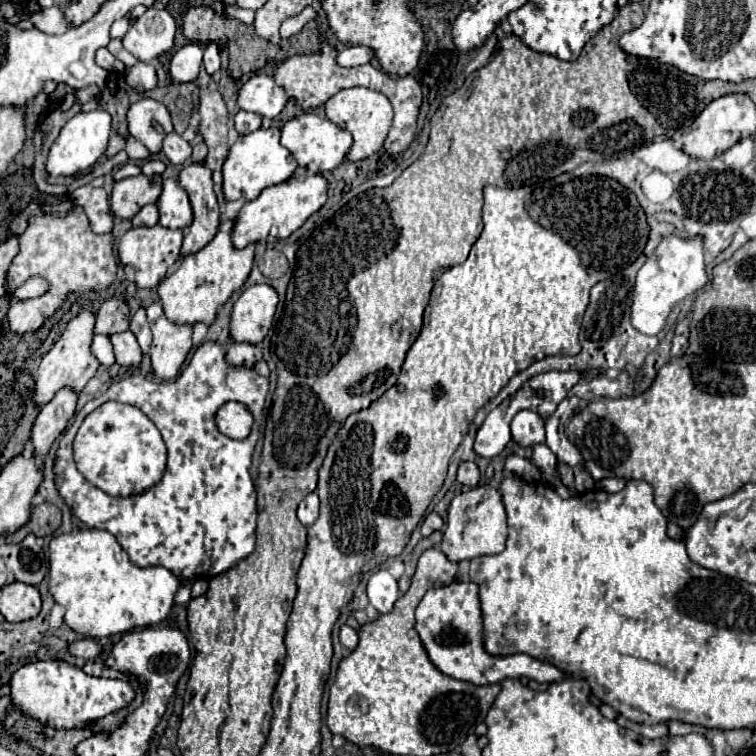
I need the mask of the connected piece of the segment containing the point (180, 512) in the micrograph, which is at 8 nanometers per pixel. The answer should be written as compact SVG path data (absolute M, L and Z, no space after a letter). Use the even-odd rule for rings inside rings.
M211 340L203 342L195 350L189 366L185 370L181 370L181 374L175 380L173 378L171 380L153 380L153 378L145 378L141 374L131 374L127 378L121 378L121 380L113 382L103 396L87 402L81 408L81 412L75 414L73 424L65 430L65 434L59 442L55 468L53 468L55 476L57 476L55 478L57 490L65 498L65 502L69 504L73 514L87 528L99 528L99 530L111 532L117 538L117 542L121 544L121 548L129 554L129 558L135 566L165 566L181 582L195 582L199 578L211 580L219 574L225 574L225 572L233 570L241 560L251 556L255 550L255 520L258 517L257 494L251 474L249 474L249 466L251 466L255 444L261 437L263 404L265 404L267 392L269 392L267 378L261 378L251 368L229 364L225 360L225 346L219 342L211 342ZM109 400L137 406L147 418L153 420L153 424L159 428L163 442L167 446L167 468L163 472L163 478L155 486L145 490L143 494L125 496L125 498L109 496L103 490L95 488L91 482L87 482L85 476L75 466L75 460L73 460L75 432L79 430L81 422L85 420L85 416L89 412L93 412L95 408L99 408L101 404L105 404ZM225 402L241 402L249 410L253 410L255 422L253 422L253 430L247 438L233 440L219 432L219 428L215 424L215 414Z

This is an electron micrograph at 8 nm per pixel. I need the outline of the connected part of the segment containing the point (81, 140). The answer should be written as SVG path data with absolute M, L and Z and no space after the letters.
M105 110L79 112L61 130L59 138L53 142L47 158L47 172L51 176L73 176L81 170L91 168L105 152L111 134L111 116Z

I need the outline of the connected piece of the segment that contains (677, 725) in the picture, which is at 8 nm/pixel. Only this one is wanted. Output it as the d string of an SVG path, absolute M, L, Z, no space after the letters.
M675 720L667 722L667 726L669 726L669 736L685 736L689 732L699 732L699 734L707 732L703 726L691 726L691 724L685 724L685 722L675 722Z

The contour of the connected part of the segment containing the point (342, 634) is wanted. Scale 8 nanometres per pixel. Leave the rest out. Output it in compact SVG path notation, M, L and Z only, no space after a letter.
M347 624L339 628L339 638L341 638L341 644L343 644L347 650L353 650L353 648L357 646L357 642L359 642L357 632L355 632L353 628L349 628Z

